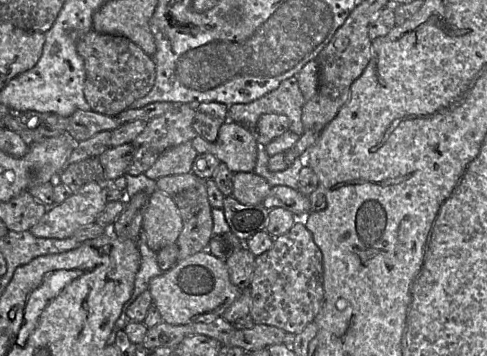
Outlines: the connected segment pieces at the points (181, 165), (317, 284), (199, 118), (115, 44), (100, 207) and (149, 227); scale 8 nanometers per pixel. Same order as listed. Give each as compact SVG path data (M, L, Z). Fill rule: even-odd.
M187 141L164 151L145 174L148 178L157 180L165 176L189 173L197 155L192 142Z
M298 219L287 233L274 239L267 252L256 257L250 292L249 314L255 324L274 326L294 337L314 321L324 301L322 253L303 220Z
M201 102L195 105L193 128L205 140L217 139L222 124L228 119L228 106L220 102Z
M92 29L77 40L76 49L84 60L84 96L92 111L117 117L136 100L146 96L154 86L154 60L126 37L103 34Z
M95 181L84 184L64 202L50 206L45 215L29 231L39 238L71 238L79 230L95 223L97 216L104 210L107 204L106 184Z
M159 190L153 192L142 221L149 248L157 253L176 243L182 228L182 218L174 198Z

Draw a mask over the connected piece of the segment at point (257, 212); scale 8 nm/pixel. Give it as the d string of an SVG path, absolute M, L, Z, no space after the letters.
M230 195L224 198L222 210L230 231L242 242L260 231L266 231L269 210L262 204L243 205Z

